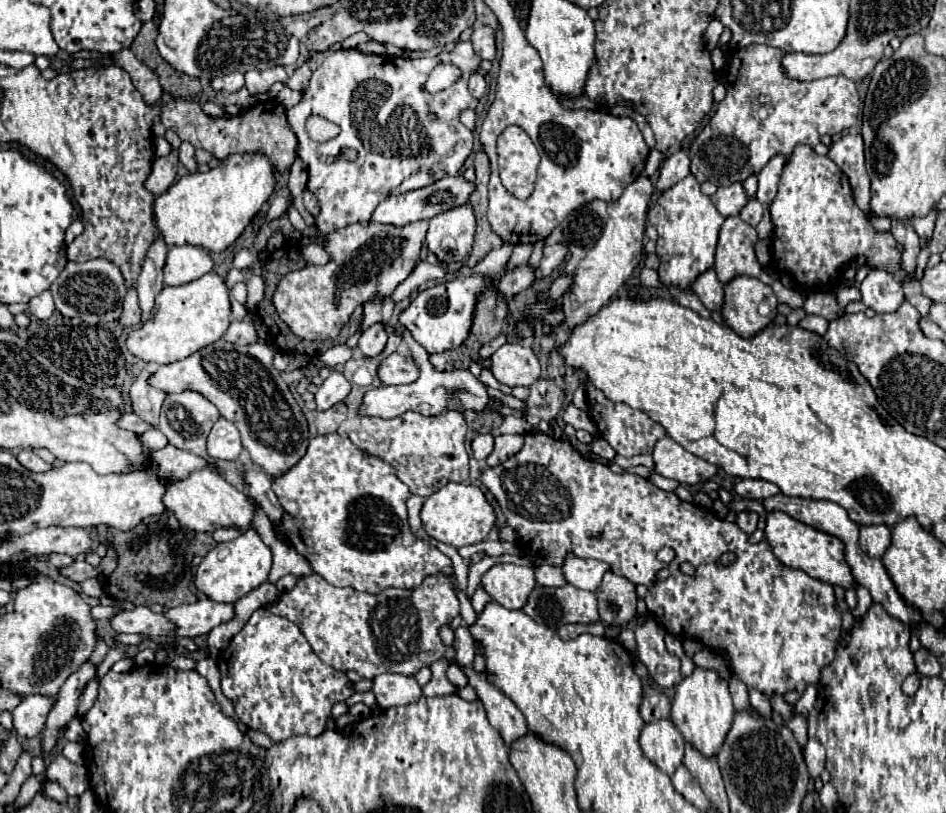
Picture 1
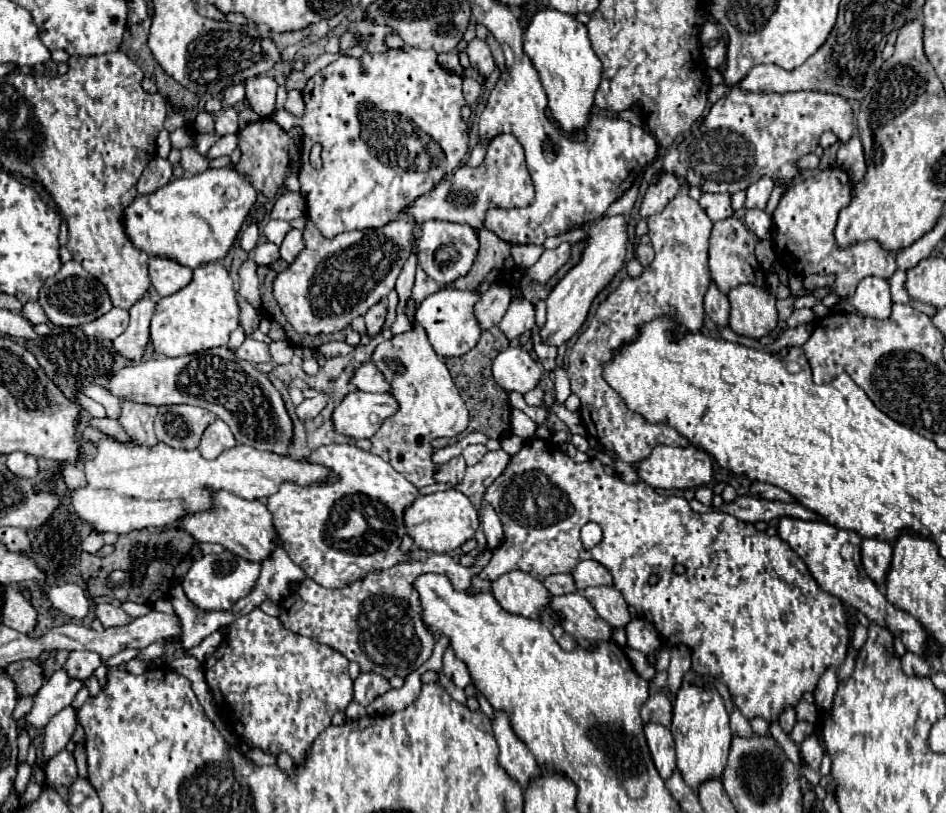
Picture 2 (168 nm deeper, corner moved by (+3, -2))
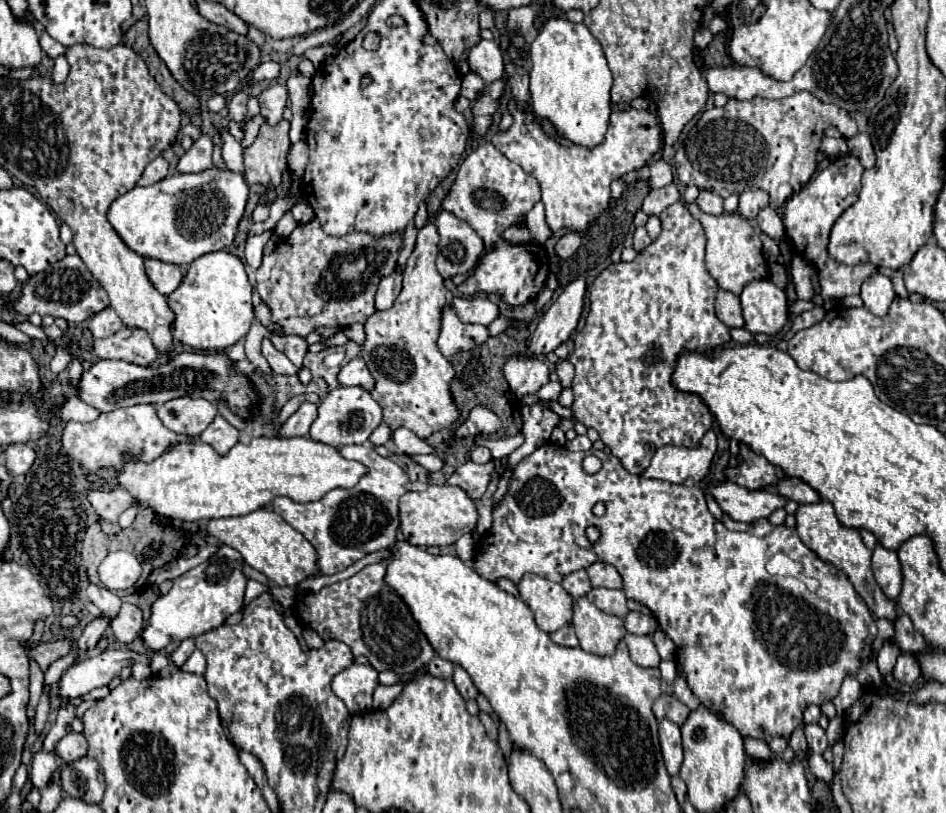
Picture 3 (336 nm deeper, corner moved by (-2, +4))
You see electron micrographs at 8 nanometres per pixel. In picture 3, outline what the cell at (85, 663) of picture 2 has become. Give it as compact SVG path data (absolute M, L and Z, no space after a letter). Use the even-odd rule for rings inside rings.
M95 616L95 618L83 628L83 632L81 632L79 640L77 640L77 648L79 648L81 652L87 652L87 650L95 648L97 642L99 642L99 638L101 638L101 634L107 630L109 624L111 624L111 620L109 620L107 616Z

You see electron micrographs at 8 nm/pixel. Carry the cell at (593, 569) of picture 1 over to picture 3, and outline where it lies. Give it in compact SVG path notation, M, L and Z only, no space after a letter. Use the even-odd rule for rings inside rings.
M595 562L595 564L591 564L591 568L587 568L587 574L589 574L589 578L591 578L591 584L593 584L593 586L617 588L617 590L621 590L621 586L623 586L619 572L617 572L611 564Z

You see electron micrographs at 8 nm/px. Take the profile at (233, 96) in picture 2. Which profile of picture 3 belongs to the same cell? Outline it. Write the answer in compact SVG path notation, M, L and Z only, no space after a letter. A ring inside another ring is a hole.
M237 90L229 102L229 120L235 122L243 122L245 114L247 114L247 92L245 90Z

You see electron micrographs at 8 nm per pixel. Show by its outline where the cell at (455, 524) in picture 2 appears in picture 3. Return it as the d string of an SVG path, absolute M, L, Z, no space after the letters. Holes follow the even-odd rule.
M429 486L423 492L407 492L399 500L399 520L405 540L413 546L449 546L455 544L463 534L469 534L477 520L475 502L455 486Z

